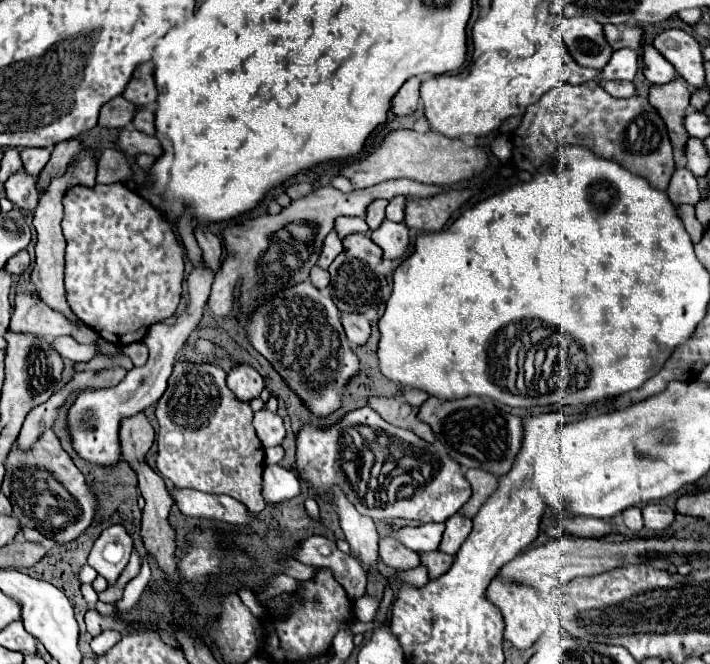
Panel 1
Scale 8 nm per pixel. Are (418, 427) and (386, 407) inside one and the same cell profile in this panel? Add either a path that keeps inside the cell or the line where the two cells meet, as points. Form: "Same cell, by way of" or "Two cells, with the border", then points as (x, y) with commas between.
Same cell, by way of (400, 421)

